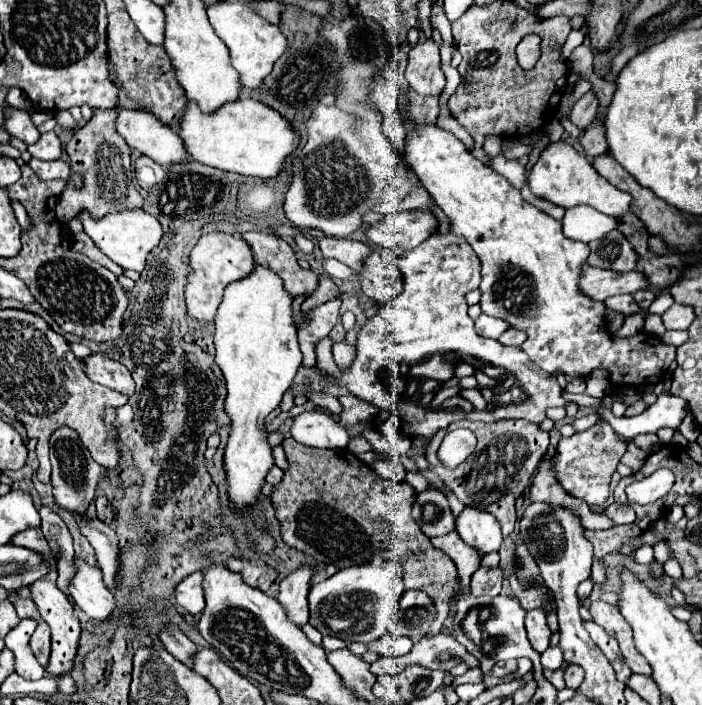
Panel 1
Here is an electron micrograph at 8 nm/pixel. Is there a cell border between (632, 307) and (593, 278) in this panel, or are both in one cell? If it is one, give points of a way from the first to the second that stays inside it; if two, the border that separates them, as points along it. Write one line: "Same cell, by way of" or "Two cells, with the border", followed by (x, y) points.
Two cells, with the border (605, 302), (606, 299), (609, 299), (614, 295), (632, 294), (634, 296)

